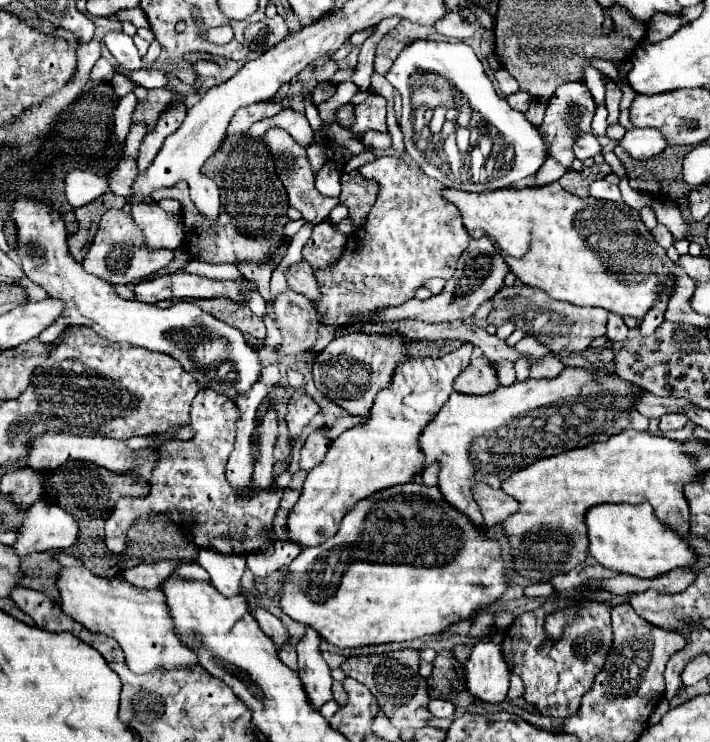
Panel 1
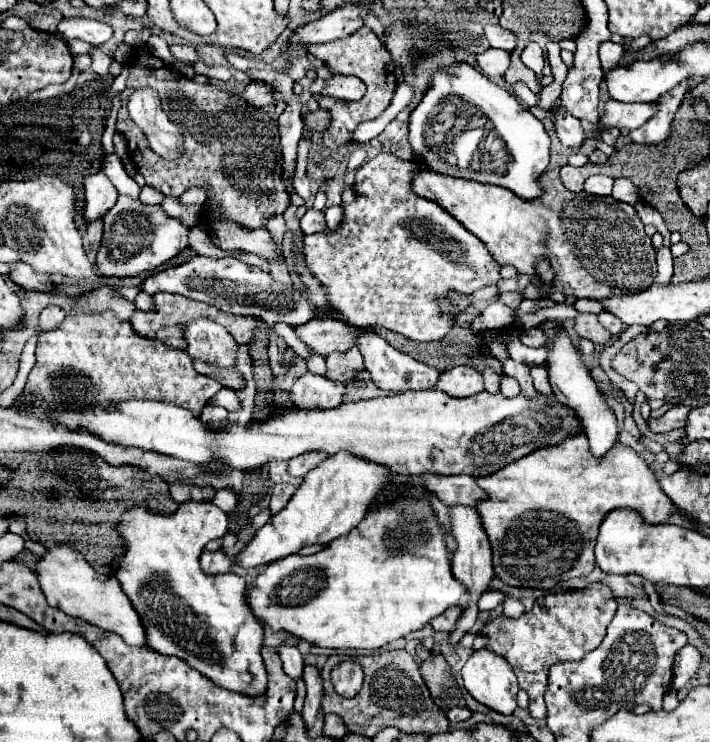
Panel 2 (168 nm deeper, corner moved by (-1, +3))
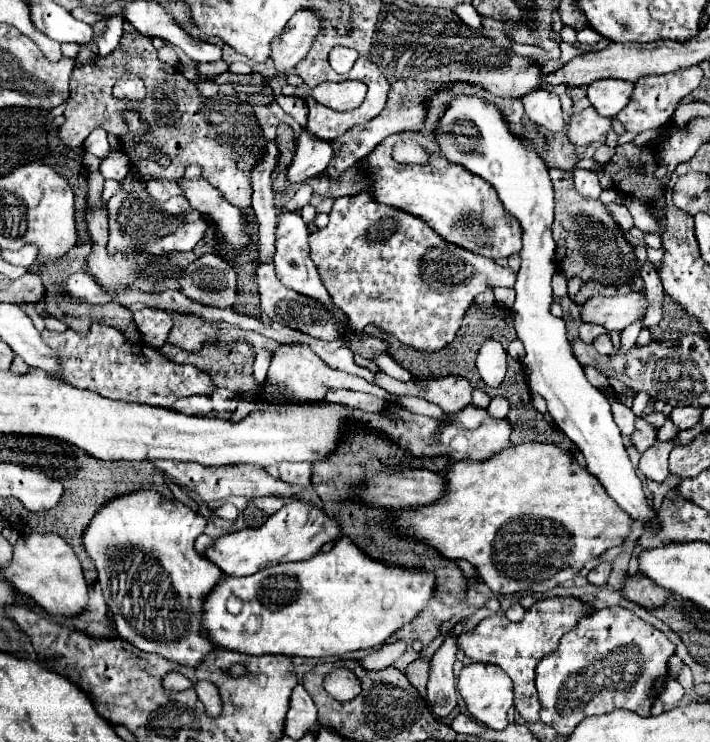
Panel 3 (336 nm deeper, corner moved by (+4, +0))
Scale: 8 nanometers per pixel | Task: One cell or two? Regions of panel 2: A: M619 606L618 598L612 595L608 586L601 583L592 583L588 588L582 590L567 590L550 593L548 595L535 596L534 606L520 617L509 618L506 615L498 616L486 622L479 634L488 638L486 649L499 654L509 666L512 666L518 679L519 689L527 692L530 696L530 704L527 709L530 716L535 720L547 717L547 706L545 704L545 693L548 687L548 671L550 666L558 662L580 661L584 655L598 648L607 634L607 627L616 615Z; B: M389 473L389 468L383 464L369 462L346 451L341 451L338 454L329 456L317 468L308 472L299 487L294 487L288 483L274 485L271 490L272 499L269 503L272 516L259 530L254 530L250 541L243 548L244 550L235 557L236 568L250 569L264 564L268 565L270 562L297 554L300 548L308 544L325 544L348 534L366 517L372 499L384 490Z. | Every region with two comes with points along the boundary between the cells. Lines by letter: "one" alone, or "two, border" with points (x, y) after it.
A: one
B: two, border (297, 487), (288, 501), (272, 515)

